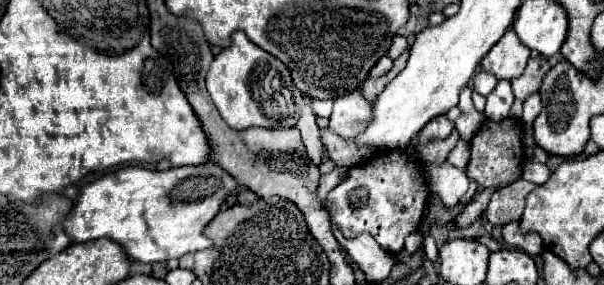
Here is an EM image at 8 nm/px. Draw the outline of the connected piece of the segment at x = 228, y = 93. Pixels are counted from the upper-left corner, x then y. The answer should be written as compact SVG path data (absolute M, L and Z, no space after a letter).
M241 31L233 35L231 47L223 49L213 59L207 73L207 89L221 117L231 129L289 129L297 125L301 107L305 105L305 95L293 85L289 69L277 57L269 55L253 41L249 41Z

